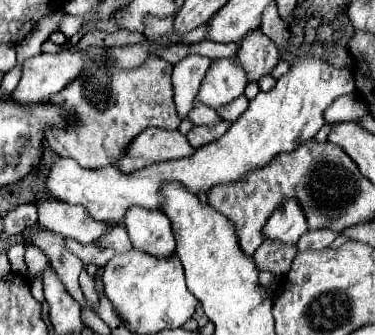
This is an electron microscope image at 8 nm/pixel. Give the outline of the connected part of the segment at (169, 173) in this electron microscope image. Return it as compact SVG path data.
M305 55L277 81L269 93L259 93L249 109L231 125L231 129L211 145L197 149L191 157L157 163L135 173L123 173L115 165L105 169L83 169L77 161L57 157L49 171L49 193L55 199L83 205L89 215L103 223L121 223L127 209L137 205L145 209L161 209L161 187L167 181L179 181L193 195L209 193L215 185L227 185L241 181L249 171L265 167L273 157L281 153L291 153L299 145L315 137L315 133L325 125L325 109L341 95L355 91L355 79L349 69L337 69L323 63L317 57Z

